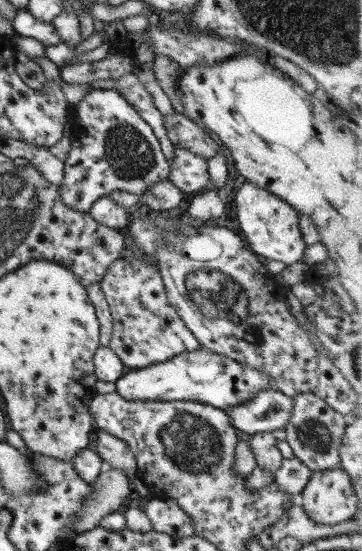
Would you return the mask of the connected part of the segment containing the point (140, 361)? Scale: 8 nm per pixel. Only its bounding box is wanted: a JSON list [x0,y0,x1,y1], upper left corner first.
[98,256,201,370]

